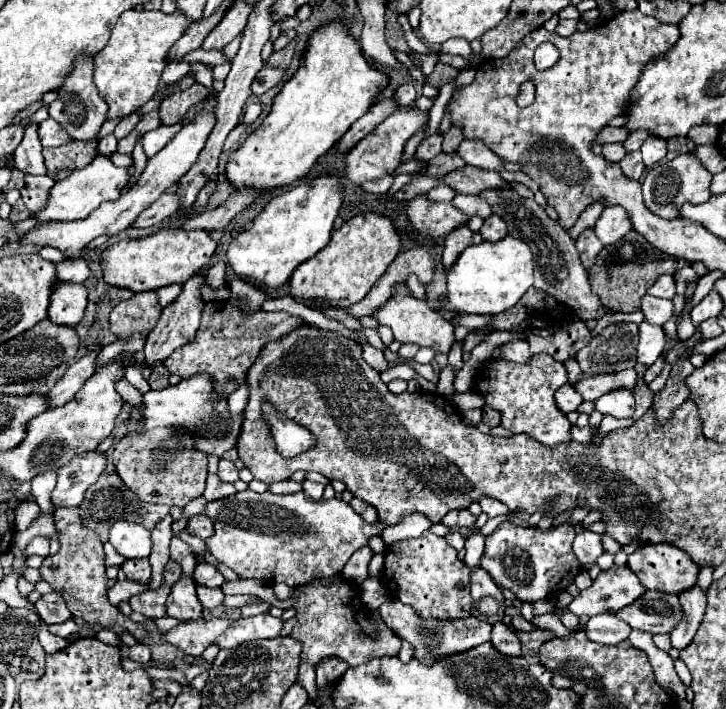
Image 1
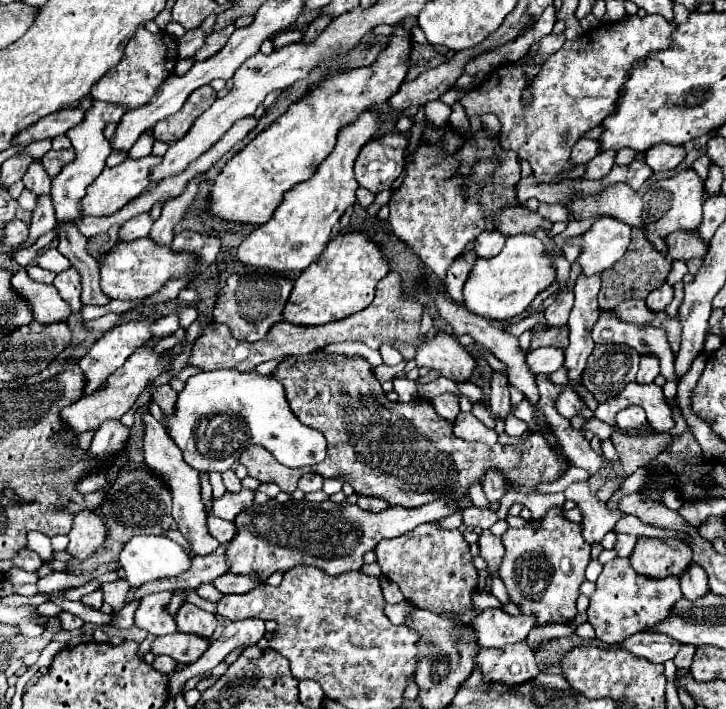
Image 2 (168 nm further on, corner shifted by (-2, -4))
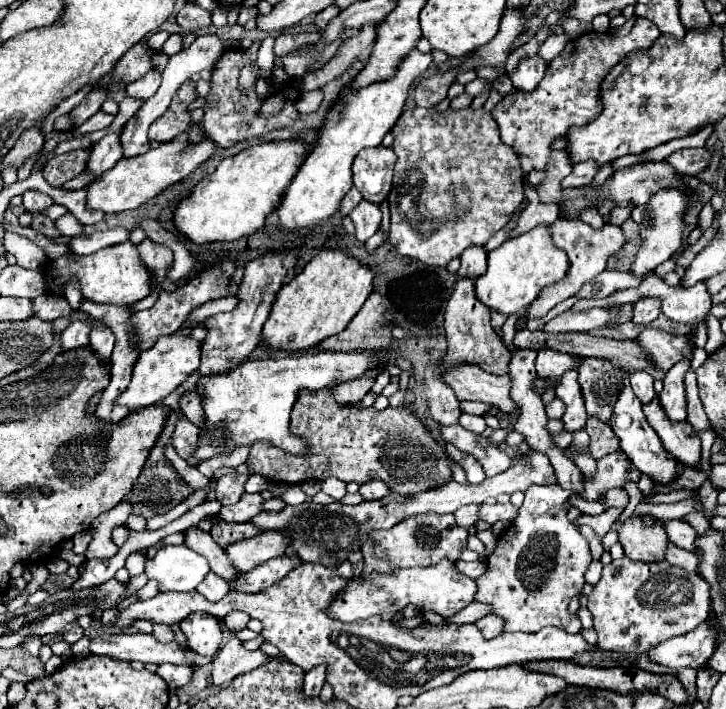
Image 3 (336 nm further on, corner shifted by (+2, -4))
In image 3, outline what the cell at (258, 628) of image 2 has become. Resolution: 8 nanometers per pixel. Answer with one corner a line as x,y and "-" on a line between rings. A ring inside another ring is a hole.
237,610
223,618
223,622
227,624
227,628
229,628
233,634
237,634
237,632
243,630
243,628
247,628
247,622
249,622
249,620
251,620
249,614
245,614
245,612
237,612

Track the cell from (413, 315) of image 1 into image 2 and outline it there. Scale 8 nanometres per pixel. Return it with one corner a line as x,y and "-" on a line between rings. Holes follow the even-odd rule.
437,332
433,338
425,338
415,344
417,366
437,370
449,380
469,380
475,360
451,334

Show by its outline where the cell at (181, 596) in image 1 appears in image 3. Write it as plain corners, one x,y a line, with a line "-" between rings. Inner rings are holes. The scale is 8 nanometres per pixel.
195,612
187,616
181,624
183,634
189,640
189,646
193,652
201,656
215,656
219,650
219,644
223,640
223,632
219,628
219,620
211,614

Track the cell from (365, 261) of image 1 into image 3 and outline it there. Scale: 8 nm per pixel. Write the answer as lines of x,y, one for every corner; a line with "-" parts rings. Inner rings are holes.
323,250
299,276
277,292
271,316
263,326
261,342
271,350
309,350
325,338
345,330
371,292
373,272
367,266
357,264
357,260
349,258
341,250

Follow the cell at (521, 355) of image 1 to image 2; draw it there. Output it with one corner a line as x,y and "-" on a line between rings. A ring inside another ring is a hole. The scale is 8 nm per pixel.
537,348
529,350
525,356
525,362
533,374
551,374
557,368
563,366
565,354
559,348

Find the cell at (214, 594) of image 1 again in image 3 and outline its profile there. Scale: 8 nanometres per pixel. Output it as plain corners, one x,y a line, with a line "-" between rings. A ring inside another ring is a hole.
209,572
207,578
197,586
197,590
199,590
207,600
217,602
217,600
221,600
221,598
229,592
229,586
227,586
227,582
225,582
221,576

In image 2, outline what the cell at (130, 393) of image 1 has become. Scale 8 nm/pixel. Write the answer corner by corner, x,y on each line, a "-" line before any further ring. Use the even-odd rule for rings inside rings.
143,410
141,422
143,422
143,428
145,428
145,432
143,432
145,462
147,462
149,468
157,470
161,476
165,476
169,480
169,486
171,486
171,492
173,492
173,510
171,510
173,520
179,524
181,534
193,546
195,554
199,554
199,556
211,554
219,546
219,542
207,532
207,526
205,526
207,512
205,512
205,506
201,502
199,472
193,470
189,464
185,464
185,460
181,458
181,450
175,446
175,442
171,440
171,436
165,432
163,424
159,420
155,420
149,410

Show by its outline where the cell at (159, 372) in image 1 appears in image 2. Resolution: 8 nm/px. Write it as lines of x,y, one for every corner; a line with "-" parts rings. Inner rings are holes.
169,384
155,386
155,390
153,390
153,400
161,406
161,410
163,410
165,414
173,410
173,406
175,406
175,398
177,398
177,392
175,392

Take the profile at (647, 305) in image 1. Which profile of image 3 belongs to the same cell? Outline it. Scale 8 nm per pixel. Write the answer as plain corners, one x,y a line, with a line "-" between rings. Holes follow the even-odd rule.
625,304
613,310
605,310
605,308
589,308
583,312
577,312
573,308
565,310
563,314
555,316
553,320
549,320
541,330
549,332
549,334
561,334
561,332
589,332
593,328
605,326
611,318
615,318
619,314
621,322
629,322
633,316
633,306

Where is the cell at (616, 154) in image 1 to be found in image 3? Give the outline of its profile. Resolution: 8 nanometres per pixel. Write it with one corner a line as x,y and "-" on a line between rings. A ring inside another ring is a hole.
593,160
579,162
579,164
573,166
571,174
561,182
561,186
563,186
563,190
567,190
567,188
581,188
585,184
591,184
595,174
597,174
597,164

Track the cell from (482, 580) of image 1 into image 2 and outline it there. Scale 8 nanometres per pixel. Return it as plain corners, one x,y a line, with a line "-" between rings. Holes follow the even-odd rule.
487,608
481,618
475,618
473,628
477,632
477,640
481,646
505,646
519,640
525,640
529,630
535,626
535,616
525,616
523,620
513,620
511,614

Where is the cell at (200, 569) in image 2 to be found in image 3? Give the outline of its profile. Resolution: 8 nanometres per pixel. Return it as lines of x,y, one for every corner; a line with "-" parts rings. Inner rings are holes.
279,530
263,532
255,538
227,546
225,552
237,570
249,572
259,564
285,554
285,534
281,534

